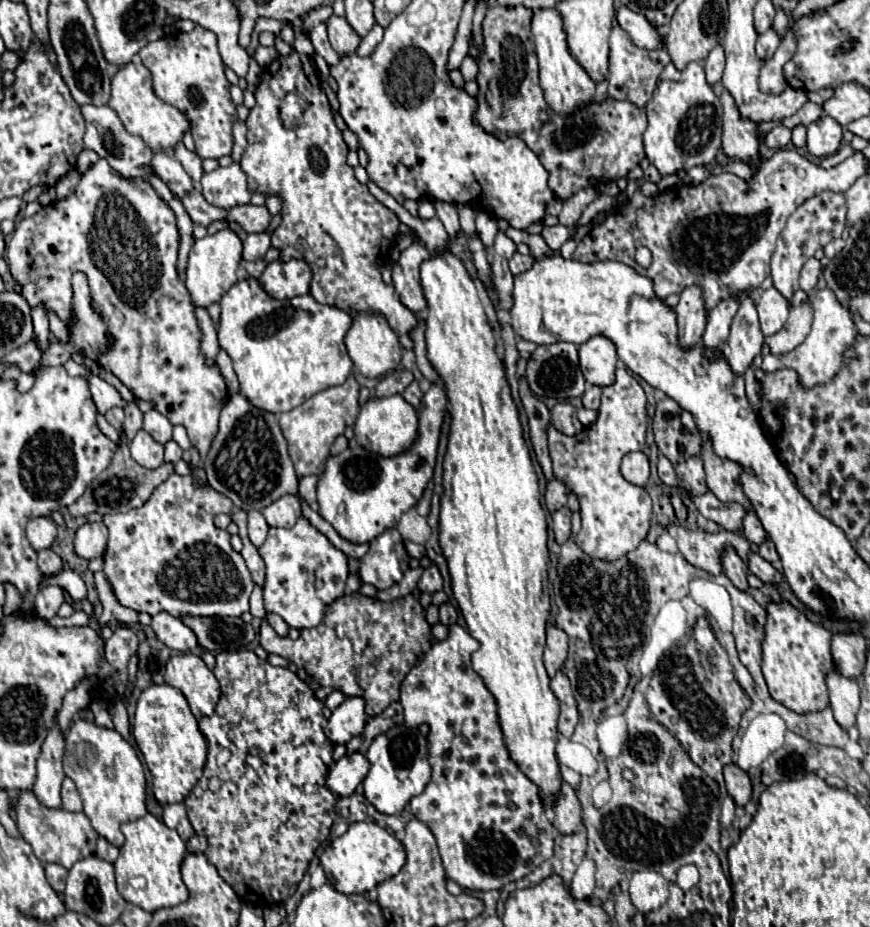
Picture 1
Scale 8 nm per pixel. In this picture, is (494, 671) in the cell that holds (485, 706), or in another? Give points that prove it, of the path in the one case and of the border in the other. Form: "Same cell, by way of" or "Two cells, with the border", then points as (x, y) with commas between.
Two cells, with the border (472, 655), (473, 669), (482, 678), (484, 686), (486, 686), (488, 692), (492, 694), (496, 701), (496, 714), (500, 730)

